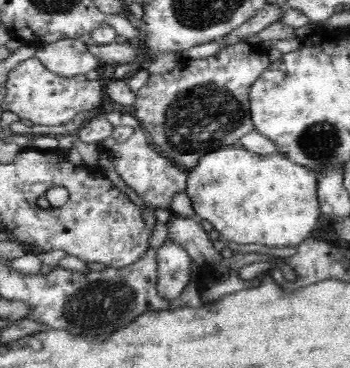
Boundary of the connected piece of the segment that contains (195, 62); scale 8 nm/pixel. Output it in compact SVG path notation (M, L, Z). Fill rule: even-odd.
M245 41L229 47L225 45L225 49L207 59L181 59L179 67L175 67L171 73L151 75L147 85L137 91L135 115L141 121L143 131L149 135L153 147L161 151L163 157L173 159L175 167L193 171L199 165L197 161L207 153L221 147L237 147L243 135L255 131L251 117L251 87L267 71L269 65L271 59L267 49Z

